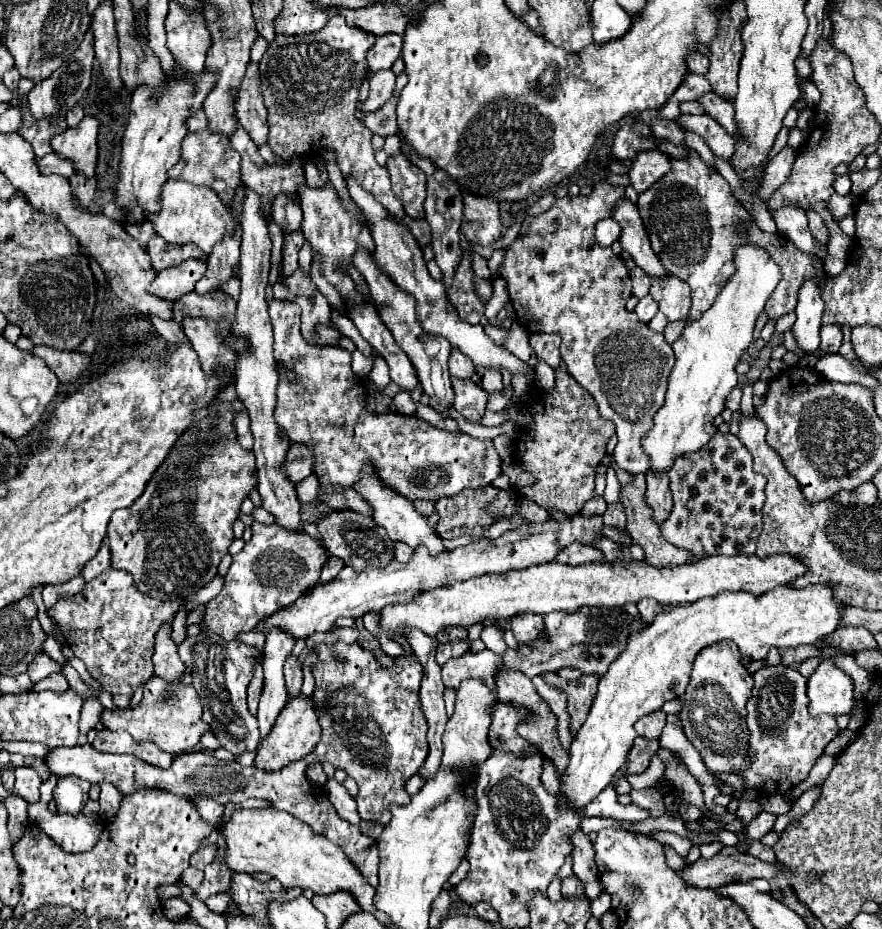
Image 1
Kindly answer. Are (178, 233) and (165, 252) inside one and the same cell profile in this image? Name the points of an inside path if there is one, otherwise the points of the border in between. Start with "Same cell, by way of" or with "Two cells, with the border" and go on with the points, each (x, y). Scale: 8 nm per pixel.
Two cells, with the border (155, 234), (163, 237), (168, 243), (197, 245), (198, 249), (209, 255)

